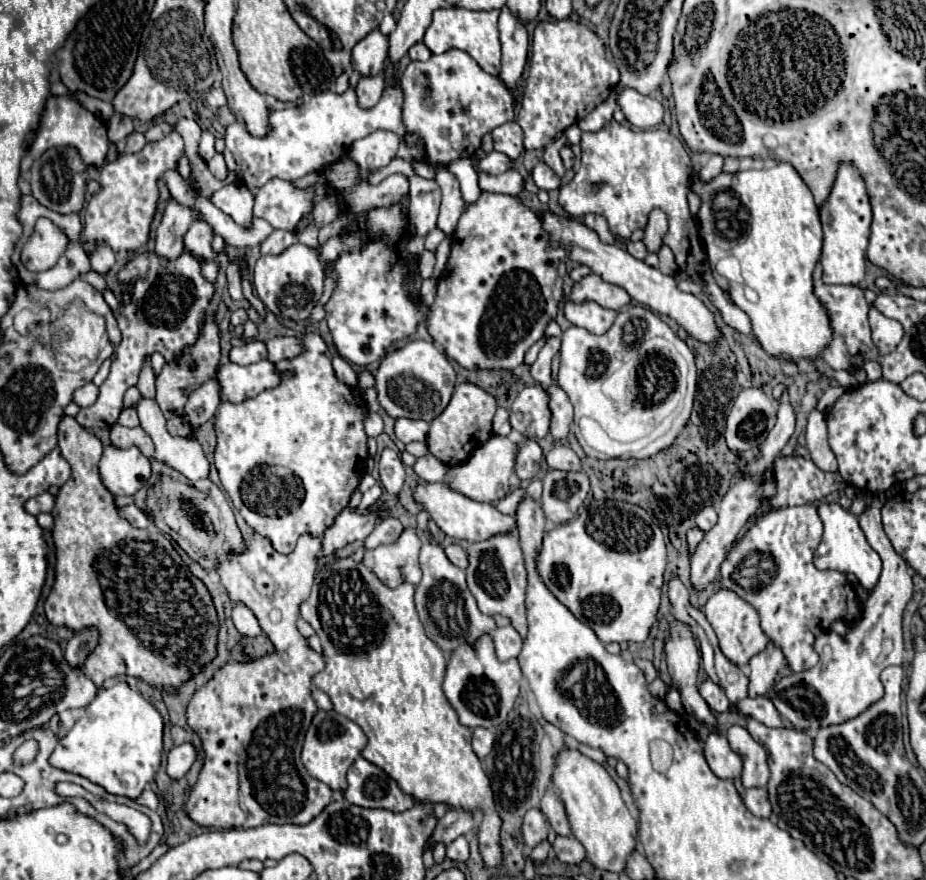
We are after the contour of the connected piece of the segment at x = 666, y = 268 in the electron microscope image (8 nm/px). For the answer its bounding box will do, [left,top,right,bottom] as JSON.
[659,245,677,275]

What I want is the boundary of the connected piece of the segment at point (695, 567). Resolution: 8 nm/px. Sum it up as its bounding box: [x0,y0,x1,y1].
[691,479,767,589]

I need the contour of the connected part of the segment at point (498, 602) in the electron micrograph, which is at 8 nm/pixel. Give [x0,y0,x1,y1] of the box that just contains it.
[467,531,527,639]

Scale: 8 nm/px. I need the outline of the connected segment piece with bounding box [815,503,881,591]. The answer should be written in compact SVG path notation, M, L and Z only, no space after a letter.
M821 503L817 507L817 512L821 521L823 521L823 539L817 547L817 555L815 555L815 567L817 569L835 569L839 573L853 573L857 577L857 581L871 591L881 575L881 559L877 555L877 551L867 543L857 517L851 515L849 511L845 511L839 503Z

